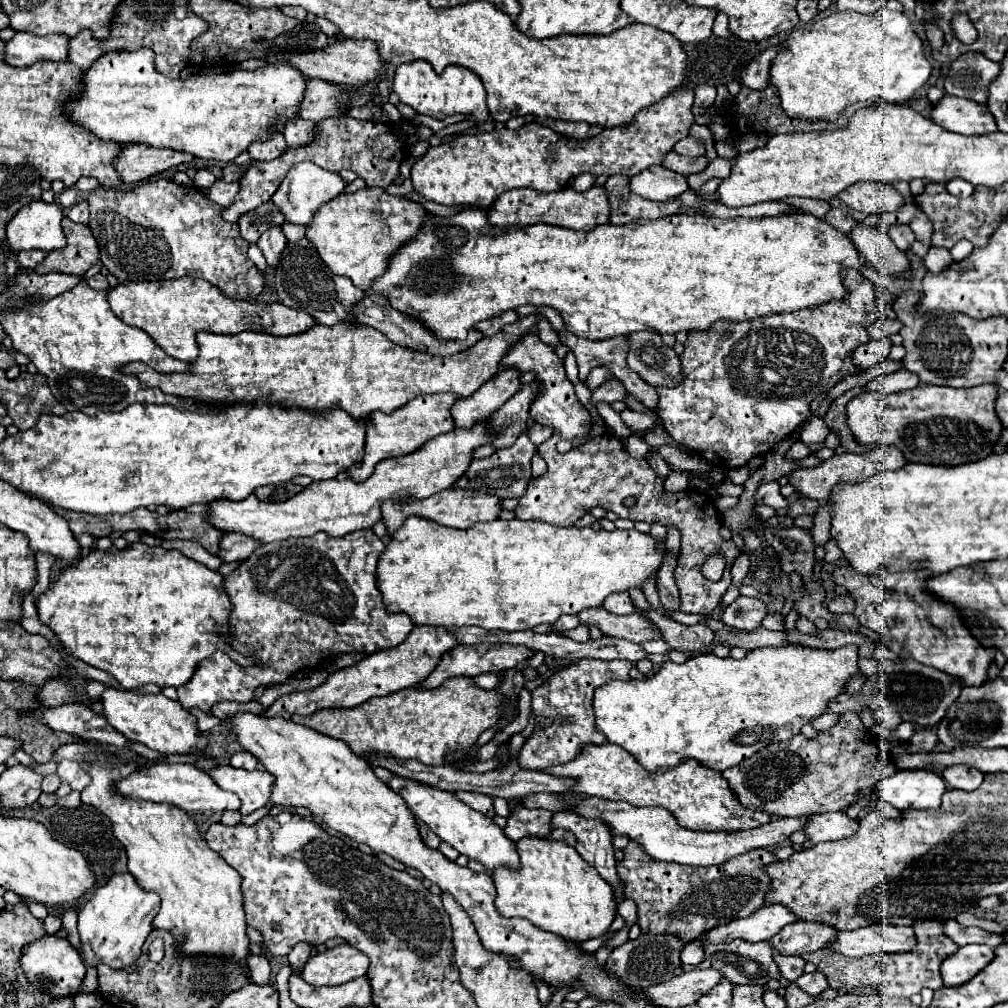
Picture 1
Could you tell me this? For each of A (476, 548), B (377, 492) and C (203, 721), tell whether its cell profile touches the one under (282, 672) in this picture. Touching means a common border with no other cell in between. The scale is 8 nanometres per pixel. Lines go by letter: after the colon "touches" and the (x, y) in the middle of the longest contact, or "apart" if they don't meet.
A: touches (381, 592)
B: touches (317, 532)
C: touches (201, 710)

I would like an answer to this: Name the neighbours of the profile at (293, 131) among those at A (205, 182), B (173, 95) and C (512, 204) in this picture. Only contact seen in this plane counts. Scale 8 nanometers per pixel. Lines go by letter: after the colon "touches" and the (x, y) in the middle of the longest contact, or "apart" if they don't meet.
A: apart
B: touches (289, 120)
C: apart

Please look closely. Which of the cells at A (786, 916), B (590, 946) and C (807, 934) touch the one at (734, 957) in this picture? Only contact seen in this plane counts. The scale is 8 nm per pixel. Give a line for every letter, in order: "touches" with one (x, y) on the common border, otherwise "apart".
A: touches (737, 938)
B: apart
C: touches (771, 945)

